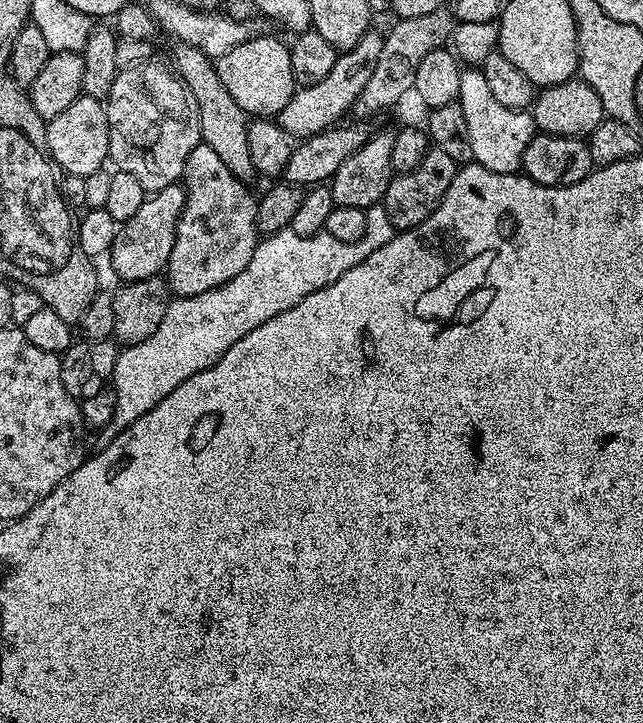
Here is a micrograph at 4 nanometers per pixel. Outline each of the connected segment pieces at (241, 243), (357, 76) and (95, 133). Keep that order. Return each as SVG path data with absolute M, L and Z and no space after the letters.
M201 142L198 146L194 146L194 150L190 150L190 158L186 158L182 177L184 209L179 222L176 223L174 250L170 250L166 269L166 283L177 297L206 294L206 290L214 290L230 282L230 278L242 274L242 270L250 262L258 243L256 210L252 206L244 208L244 188L240 184L243 183L233 182L230 179L226 166L222 166L222 158L218 158L218 154L210 150L210 146Z
M369 30L362 34L362 38L358 38L358 46L337 55L334 67L330 74L326 74L326 78L322 78L322 82L312 88L297 87L290 102L286 102L286 106L282 106L280 111L278 123L282 130L286 130L293 138L307 138L337 125L341 121L339 119L355 107L362 90L366 90L366 82L370 82L370 74L374 74L374 66L378 66L383 45L384 36L375 30Z
M81 94L77 100L70 102L70 106L66 106L66 110L62 110L62 114L58 114L58 118L47 121L46 127L48 130L48 155L53 165L61 173L85 177L101 171L105 167L104 163L106 165L109 163L108 114L101 101Z

